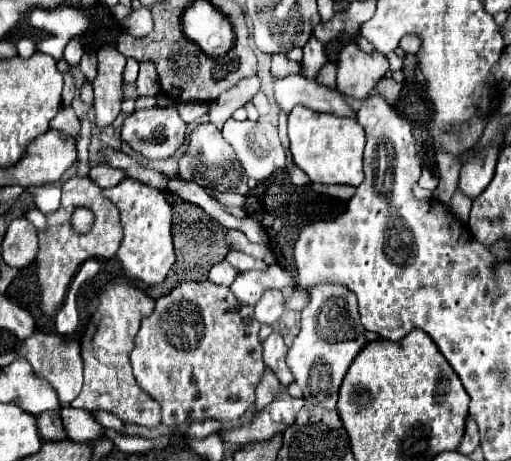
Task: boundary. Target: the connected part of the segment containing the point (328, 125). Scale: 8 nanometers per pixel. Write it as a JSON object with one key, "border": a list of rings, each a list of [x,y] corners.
{"border":[[[294,107],[288,115],[288,137],[294,163],[310,177],[312,183],[332,185],[360,185],[362,183],[362,151],[364,129],[350,117],[336,117],[332,113],[316,113],[306,107]]]}

